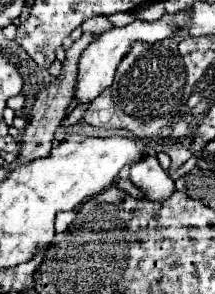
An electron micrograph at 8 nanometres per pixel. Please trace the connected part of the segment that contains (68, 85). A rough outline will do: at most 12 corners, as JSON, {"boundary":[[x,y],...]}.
{"boundary":[[82,35],[66,51],[62,75],[38,93],[20,157],[46,157],[74,101]]}

